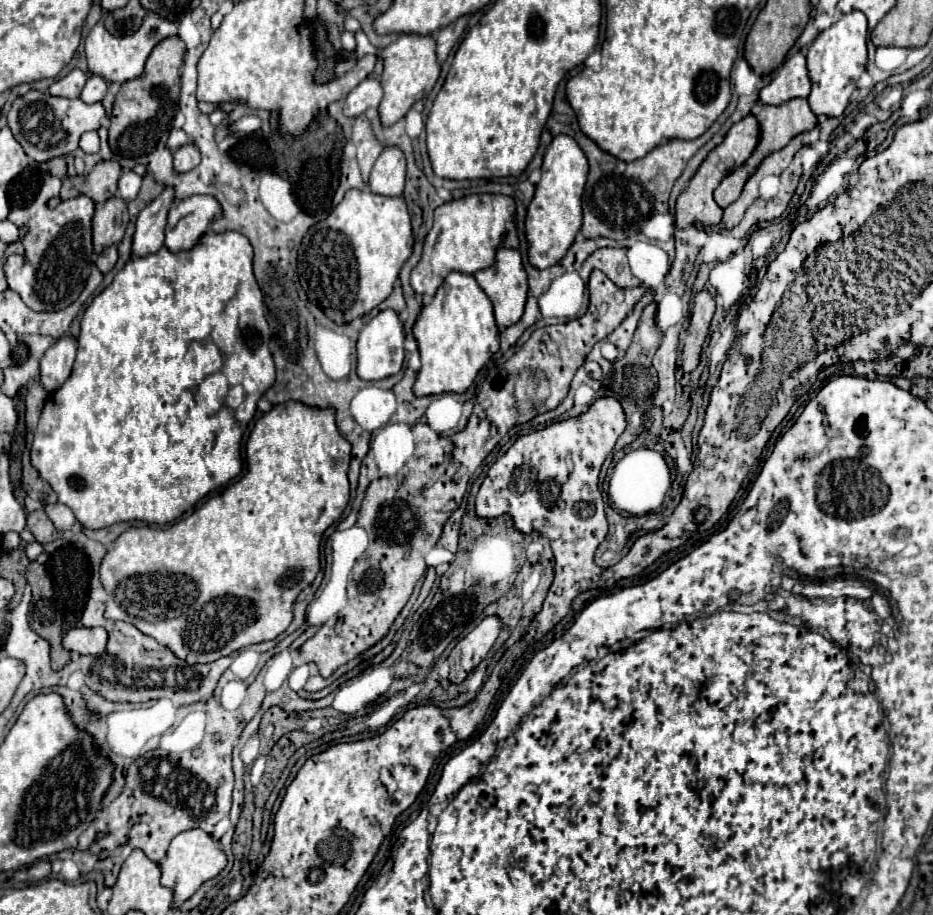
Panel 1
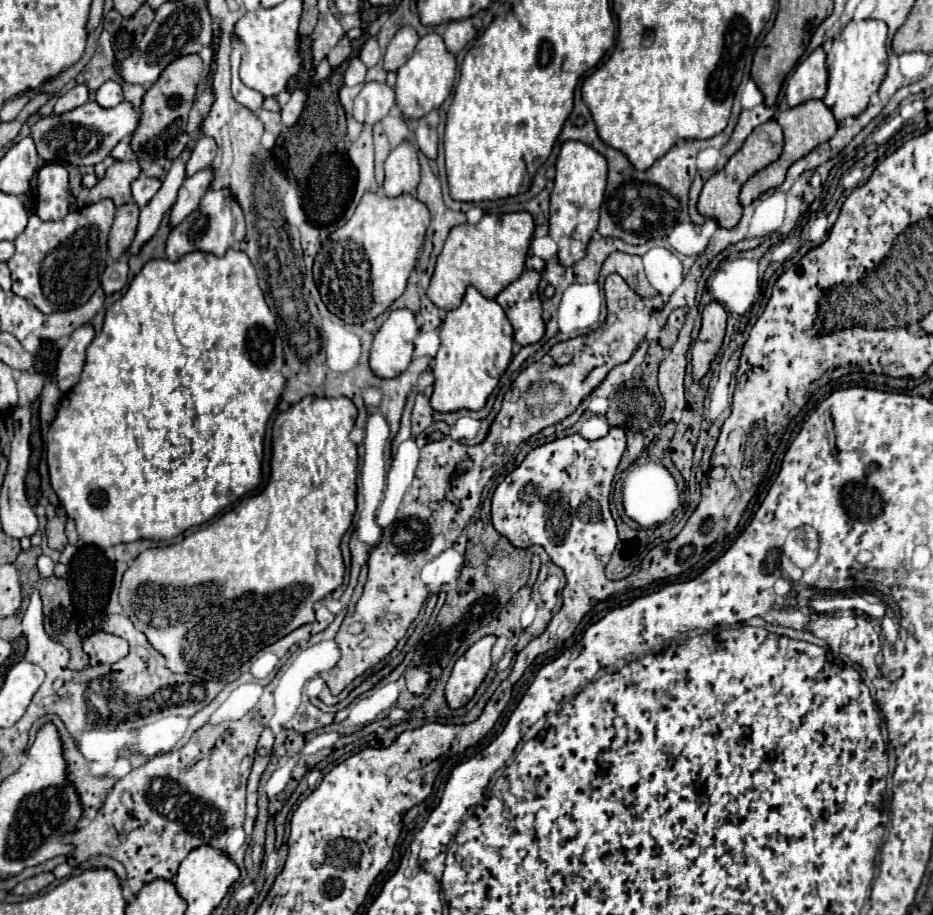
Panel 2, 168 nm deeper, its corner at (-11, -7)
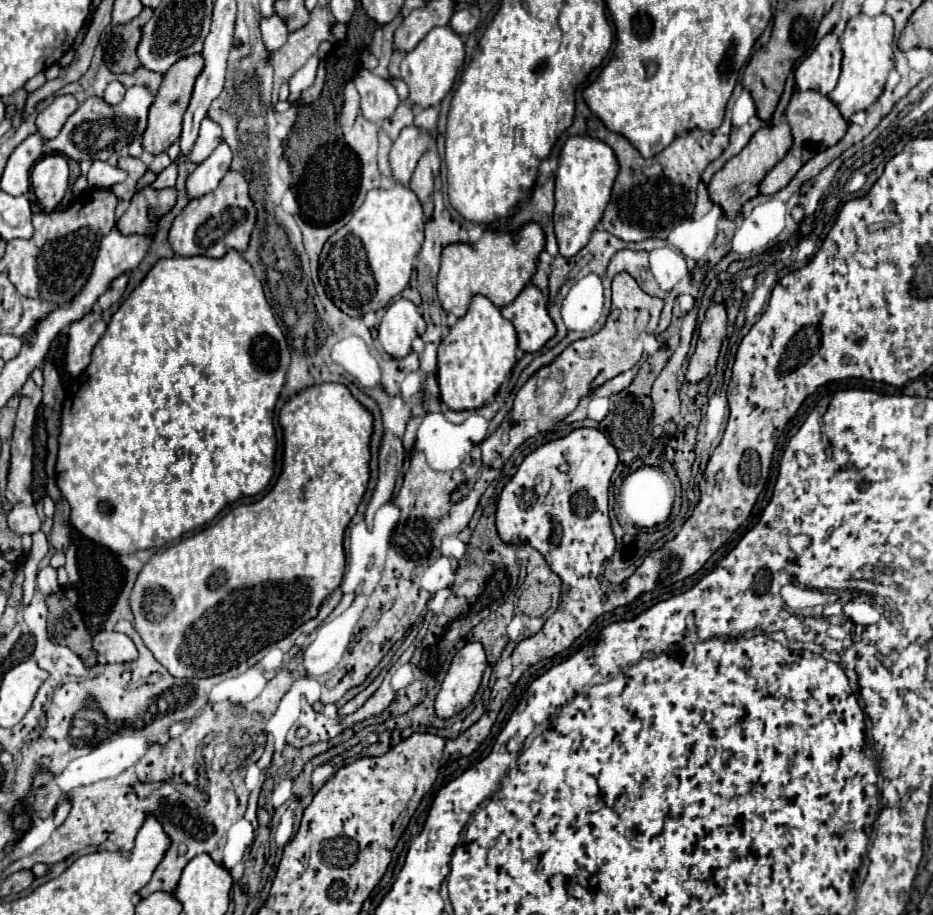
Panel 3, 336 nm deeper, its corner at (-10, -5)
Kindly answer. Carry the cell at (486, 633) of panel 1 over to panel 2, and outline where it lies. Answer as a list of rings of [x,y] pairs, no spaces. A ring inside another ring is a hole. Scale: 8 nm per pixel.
[[[495,635],[483,637],[481,641],[471,645],[465,655],[457,659],[445,687],[447,705],[451,709],[463,707],[485,679],[487,671],[491,669],[491,647],[495,645],[495,641],[497,641]]]

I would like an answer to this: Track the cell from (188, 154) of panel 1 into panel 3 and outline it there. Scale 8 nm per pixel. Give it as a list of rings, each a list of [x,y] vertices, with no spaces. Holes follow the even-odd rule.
[[[204,117],[202,125],[200,125],[200,133],[198,139],[190,151],[190,157],[194,163],[202,163],[214,149],[216,145],[222,141],[222,129],[216,121],[212,121],[210,117]]]

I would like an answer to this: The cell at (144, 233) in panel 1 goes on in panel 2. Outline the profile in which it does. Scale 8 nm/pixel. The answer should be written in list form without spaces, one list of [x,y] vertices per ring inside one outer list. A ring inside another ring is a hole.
[[[203,169],[195,173],[193,177],[185,177],[185,183],[181,185],[181,191],[177,193],[177,201],[171,207],[169,213],[169,227],[177,227],[201,201],[205,191],[211,183],[211,169]]]

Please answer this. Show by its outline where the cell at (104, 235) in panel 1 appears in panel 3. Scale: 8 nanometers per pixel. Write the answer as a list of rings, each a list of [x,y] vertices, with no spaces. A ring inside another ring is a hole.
[[[150,185],[142,187],[130,201],[126,213],[118,219],[118,231],[122,235],[144,235],[154,237],[158,221],[176,205],[176,187],[152,189]]]

